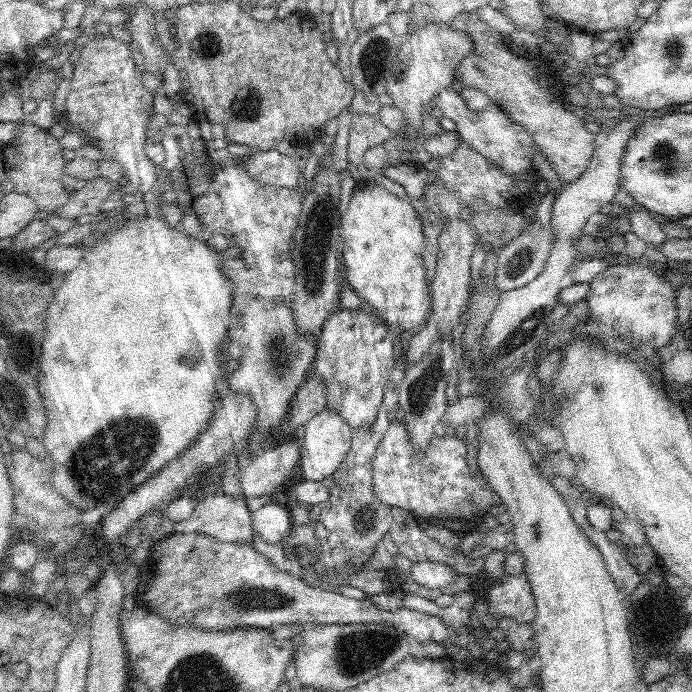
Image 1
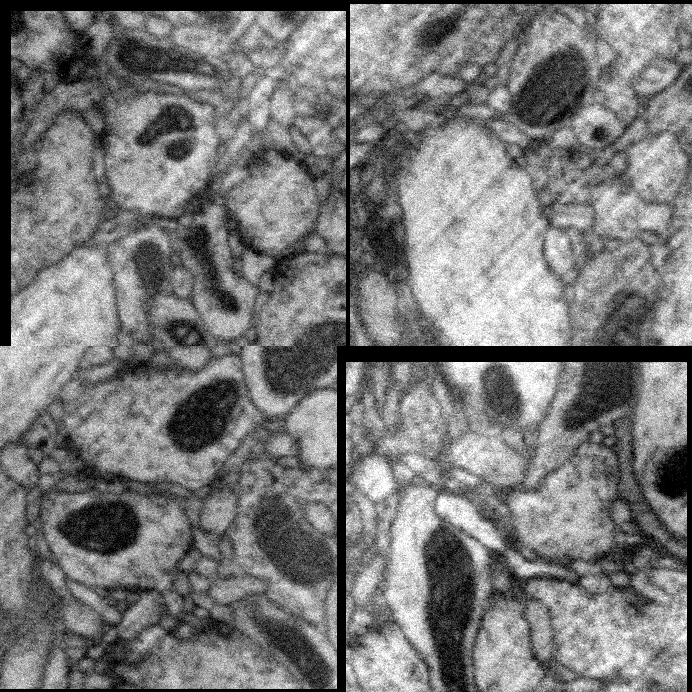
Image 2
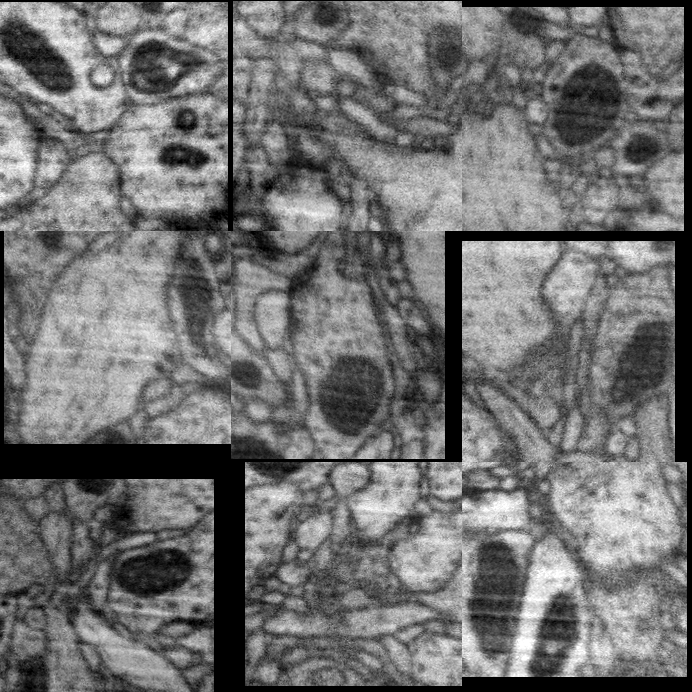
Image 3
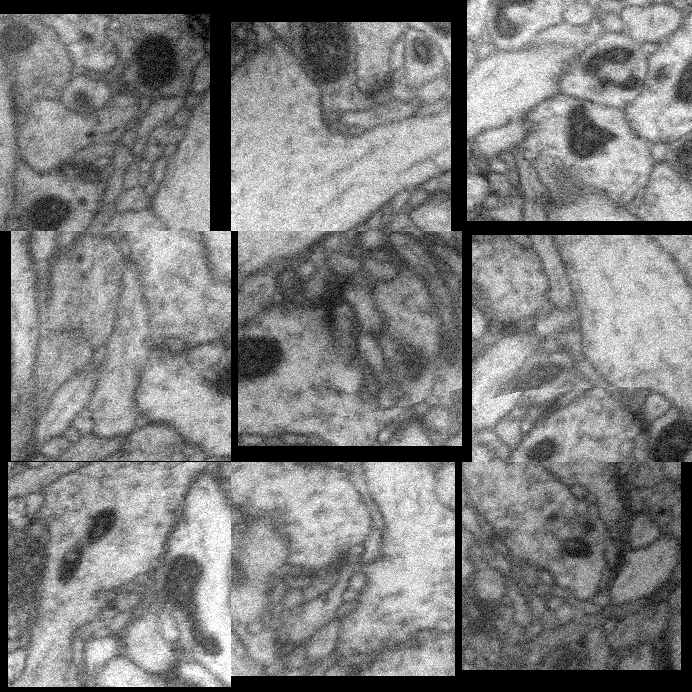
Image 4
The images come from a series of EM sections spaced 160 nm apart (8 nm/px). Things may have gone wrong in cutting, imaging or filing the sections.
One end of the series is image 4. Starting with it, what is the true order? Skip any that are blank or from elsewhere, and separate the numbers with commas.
4, 3, 2, 1

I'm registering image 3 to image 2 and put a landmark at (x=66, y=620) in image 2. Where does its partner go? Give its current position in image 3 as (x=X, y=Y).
(x=117, y=663)

